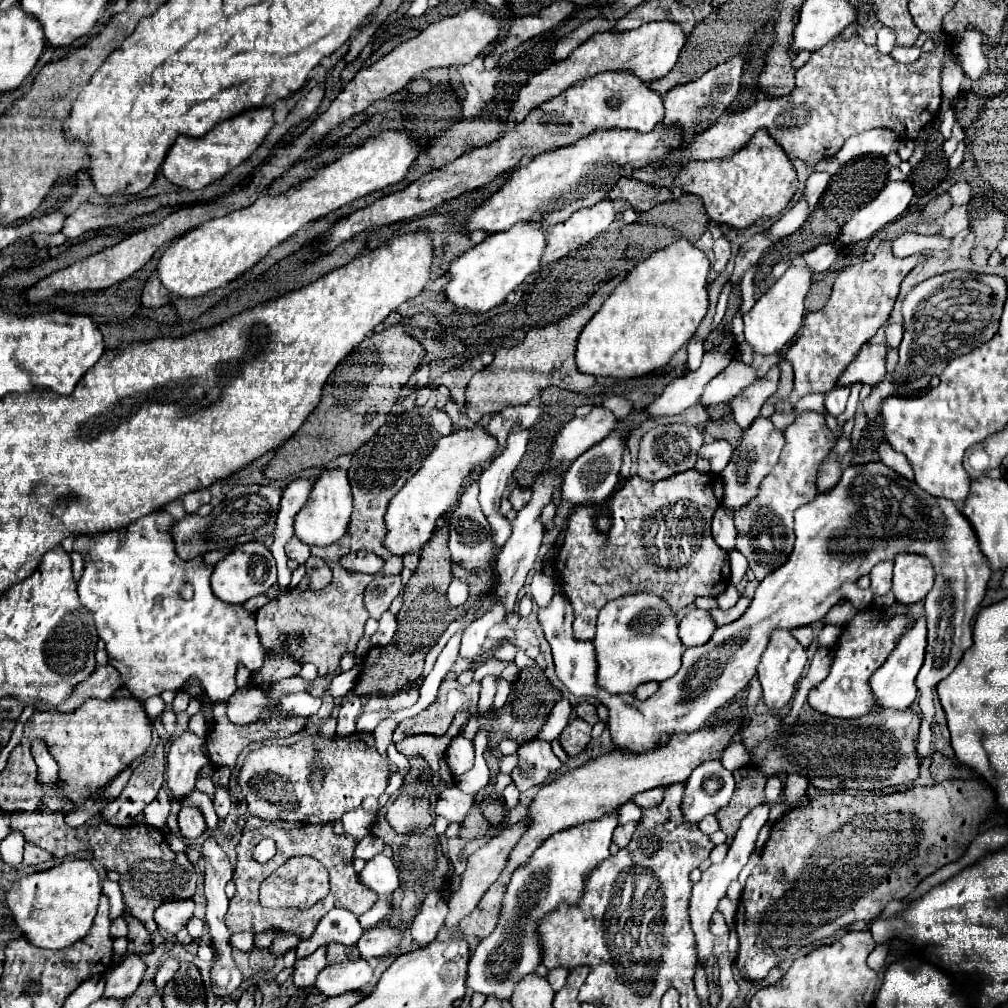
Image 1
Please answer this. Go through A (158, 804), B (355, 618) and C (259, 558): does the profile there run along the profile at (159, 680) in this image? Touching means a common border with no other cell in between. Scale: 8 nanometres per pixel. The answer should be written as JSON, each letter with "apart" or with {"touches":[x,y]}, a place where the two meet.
{"A":"apart","B":{"touches":[258,634]},"C":{"touches":[217,596]}}

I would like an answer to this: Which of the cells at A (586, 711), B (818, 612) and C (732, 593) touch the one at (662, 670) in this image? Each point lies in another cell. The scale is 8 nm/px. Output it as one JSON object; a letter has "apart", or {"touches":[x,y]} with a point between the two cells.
{"A":"apart","B":{"touches":[597,675]},"C":"apart"}

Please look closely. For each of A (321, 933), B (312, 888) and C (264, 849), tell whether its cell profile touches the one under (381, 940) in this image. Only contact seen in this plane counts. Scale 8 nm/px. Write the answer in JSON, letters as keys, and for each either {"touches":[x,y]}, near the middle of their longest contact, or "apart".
{"A":{"touches":[359,938]},"B":"apart","C":"apart"}

